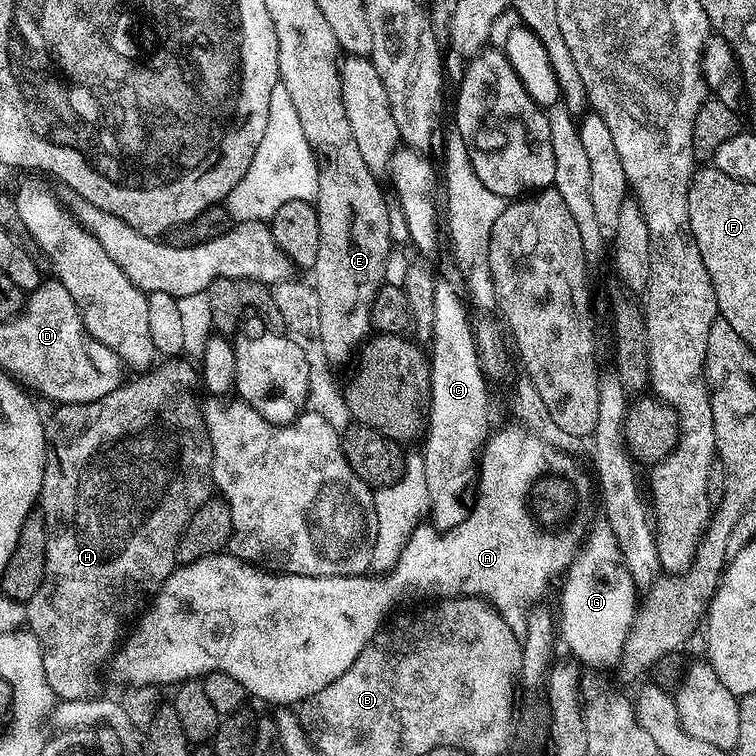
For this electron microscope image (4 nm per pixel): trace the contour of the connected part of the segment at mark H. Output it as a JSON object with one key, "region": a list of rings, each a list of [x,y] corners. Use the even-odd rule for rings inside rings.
{"region":[[[164,358],[151,370],[132,379],[136,380],[129,384],[128,381],[121,382],[114,390],[110,390],[110,394],[106,394],[106,398],[98,398],[85,404],[59,405],[55,409],[57,412],[52,417],[47,417],[44,425],[46,451],[38,508],[44,513],[46,522],[46,574],[42,578],[42,586],[38,586],[38,590],[26,601],[26,628],[35,634],[42,646],[42,668],[46,670],[50,690],[60,700],[86,700],[93,695],[92,667],[103,656],[113,653],[125,631],[124,623],[128,619],[131,621],[145,607],[149,597],[161,588],[164,579],[177,567],[176,551],[180,549],[180,535],[186,530],[194,510],[201,508],[214,492],[212,444],[208,440],[208,427],[204,424],[202,400],[196,397],[196,387],[199,389],[202,384],[197,365],[188,358]]]}

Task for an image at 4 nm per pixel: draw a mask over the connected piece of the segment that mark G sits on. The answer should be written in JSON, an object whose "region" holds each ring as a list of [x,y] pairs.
{"region":[[[597,518],[588,532],[588,537],[583,537],[582,547],[572,557],[571,564],[566,569],[568,577],[564,580],[564,590],[560,598],[560,612],[558,608],[558,632],[568,643],[568,648],[573,657],[579,660],[585,669],[609,668],[615,669],[620,656],[622,646],[631,628],[632,619],[635,616],[638,603],[638,589],[632,582],[632,576],[623,565],[624,559],[618,546],[618,538],[614,536],[614,530],[610,528],[607,520]]]}

